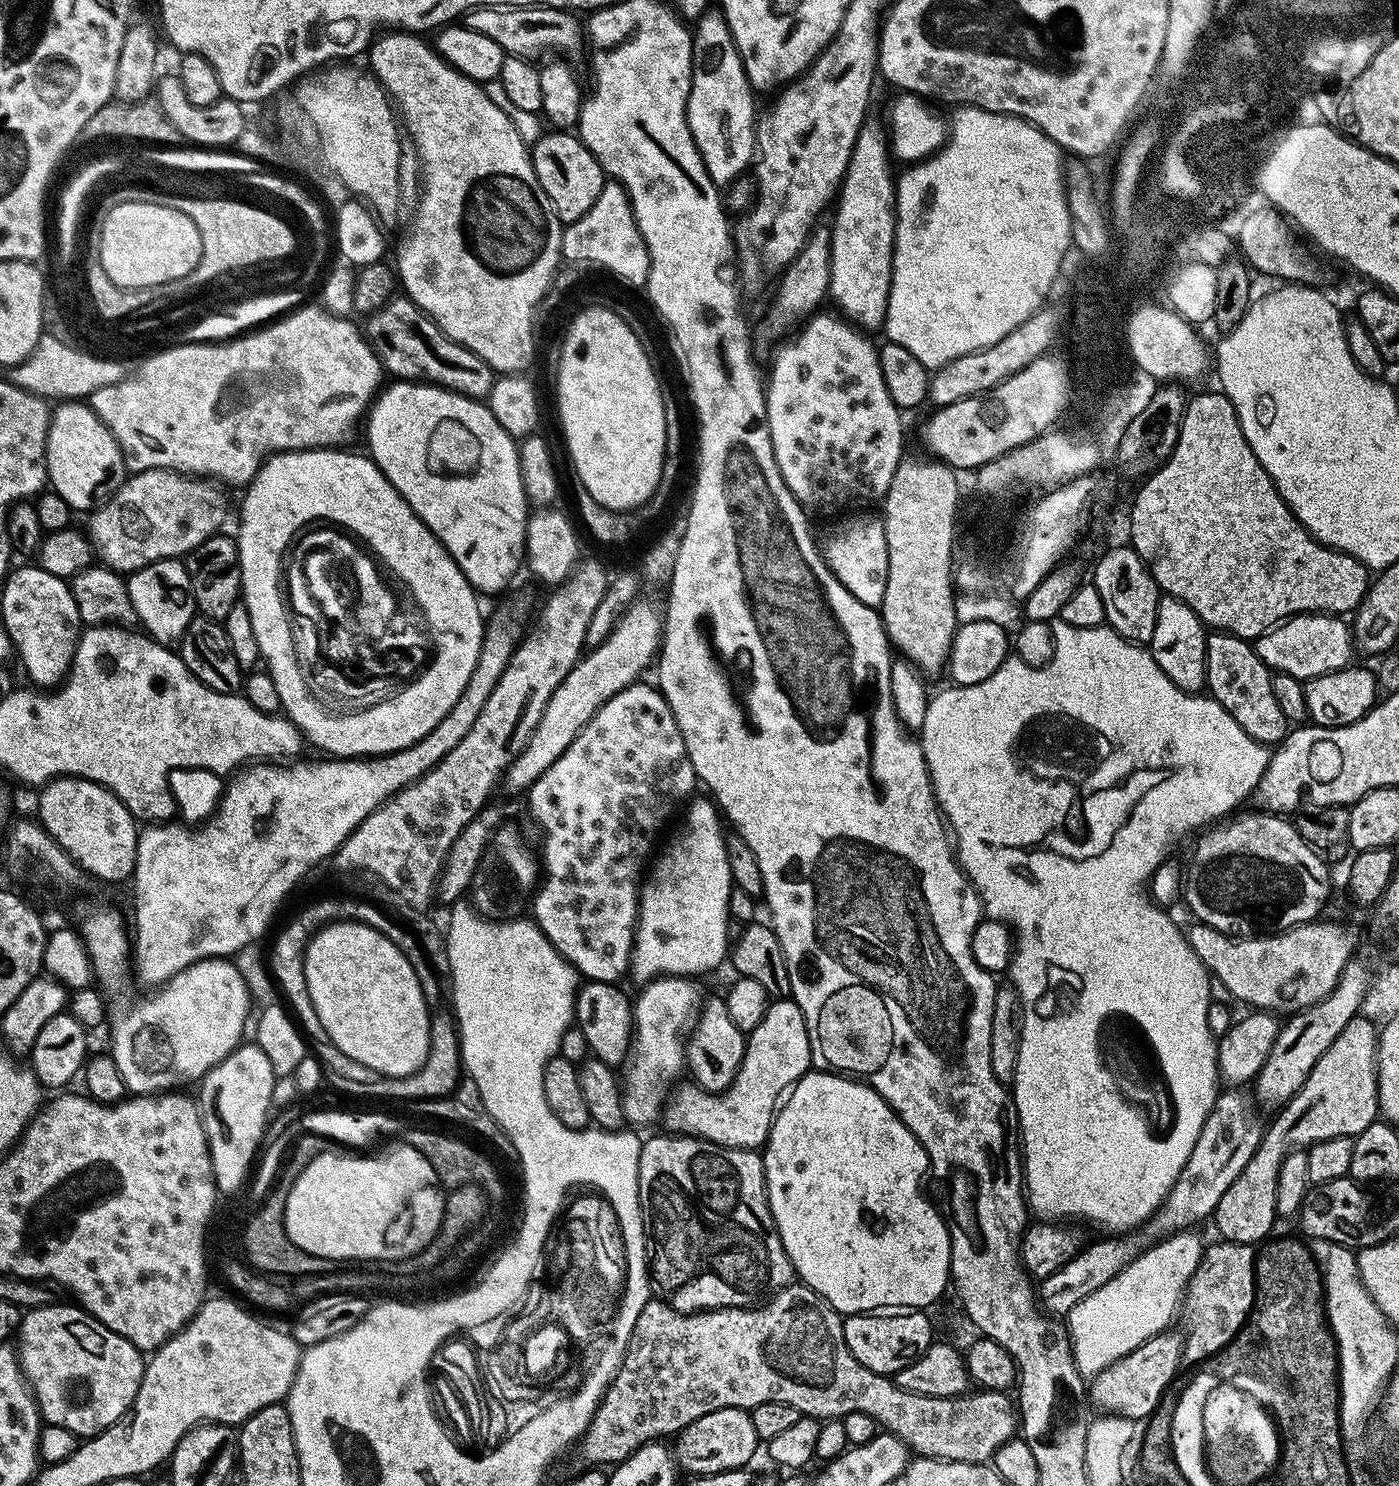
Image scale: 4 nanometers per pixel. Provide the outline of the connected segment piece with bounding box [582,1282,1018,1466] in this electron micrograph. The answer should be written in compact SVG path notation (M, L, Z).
M793 1282L787 1288L777 1291L767 1301L769 1304L765 1308L759 1308L759 1306L750 1308L719 1308L716 1312L685 1314L677 1312L671 1303L665 1302L663 1299L660 1299L660 1301L659 1299L653 1299L646 1306L646 1310L642 1310L642 1314L634 1322L633 1328L636 1329L633 1330L632 1341L628 1344L628 1353L624 1356L624 1365L621 1366L620 1373L616 1376L616 1381L609 1386L608 1393L604 1396L604 1401L598 1404L590 1423L587 1425L582 1437L584 1460L588 1463L585 1465L604 1466L600 1464L612 1464L611 1466L619 1466L638 1450L645 1448L647 1444L663 1441L665 1439L663 1436L676 1438L681 1432L690 1427L692 1423L698 1422L699 1419L705 1418L708 1414L714 1414L715 1411L726 1410L727 1408L751 1410L762 1406L766 1402L793 1404L800 1411L801 1417L812 1417L821 1422L844 1420L846 1416L852 1414L869 1415L887 1435L897 1436L917 1457L926 1460L945 1460L946 1462L962 1462L963 1464L988 1464L994 1460L1004 1446L1017 1439L1018 1412L1014 1407L1013 1401L1011 1404L1006 1398L1008 1396L1003 1391L980 1390L976 1392L978 1393L977 1396L967 1394L956 1399L924 1397L922 1394L907 1393L906 1390L900 1389L896 1385L895 1379L891 1376L874 1374L874 1370L866 1370L866 1366L862 1366L858 1362L858 1358L854 1358L854 1354L850 1354L850 1346L846 1346L846 1334L844 1333L845 1317L835 1312L814 1289L809 1288L803 1282Z

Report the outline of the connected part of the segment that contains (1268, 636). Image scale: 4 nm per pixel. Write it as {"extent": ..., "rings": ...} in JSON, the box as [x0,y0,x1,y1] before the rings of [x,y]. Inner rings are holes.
{"extent":[1254,614,1354,682],"rings":[[[1313,614],[1310,616],[1293,616],[1279,626],[1267,631],[1254,647],[1258,658],[1273,673],[1289,676],[1301,682],[1317,680],[1331,672],[1341,672],[1353,663],[1354,637],[1352,629],[1339,616]]]}

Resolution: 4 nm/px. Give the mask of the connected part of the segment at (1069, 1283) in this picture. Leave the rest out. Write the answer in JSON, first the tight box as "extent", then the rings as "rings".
{"extent":[1038,1090,1266,1318],"rings":[[[1240,1090],[1225,1093],[1217,1099],[1215,1110],[1208,1115],[1198,1146],[1194,1146],[1194,1154],[1190,1154],[1190,1162],[1182,1170],[1175,1188],[1151,1220],[1131,1234],[1100,1240],[1089,1248],[1087,1245],[1080,1255],[1039,1285],[1038,1296],[1043,1311],[1049,1317],[1067,1318],[1083,1300],[1088,1300],[1095,1292],[1114,1282],[1114,1278],[1121,1276],[1131,1264],[1139,1262],[1156,1245],[1195,1229],[1195,1224],[1202,1223],[1207,1216],[1208,1219],[1215,1217],[1218,1202],[1222,1202],[1226,1190],[1242,1178],[1242,1170],[1250,1166],[1266,1131],[1265,1121],[1256,1116],[1258,1108],[1251,1095],[1243,1096],[1245,1093]]]}

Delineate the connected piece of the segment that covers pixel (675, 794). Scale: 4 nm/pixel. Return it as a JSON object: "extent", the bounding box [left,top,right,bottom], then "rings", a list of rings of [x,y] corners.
{"extent":[527,682,698,985],"rings":[[[645,682],[631,684],[626,690],[622,690],[592,721],[582,730],[582,734],[572,743],[570,750],[550,766],[546,774],[527,793],[528,808],[532,811],[532,820],[540,827],[544,835],[544,856],[542,852],[542,887],[535,893],[530,904],[530,912],[534,917],[534,923],[540,927],[542,934],[556,947],[558,954],[567,960],[585,981],[593,984],[619,985],[620,979],[629,975],[632,964],[632,951],[635,948],[636,927],[640,916],[640,898],[642,885],[646,880],[646,869],[653,859],[652,851],[660,840],[660,835],[668,828],[668,823],[676,816],[676,811],[683,809],[693,799],[692,791],[698,788],[694,762],[690,762],[690,754],[686,750],[686,742],[682,738],[682,730],[678,730],[678,722],[666,702],[666,698],[660,692],[659,687],[652,688]]]}

